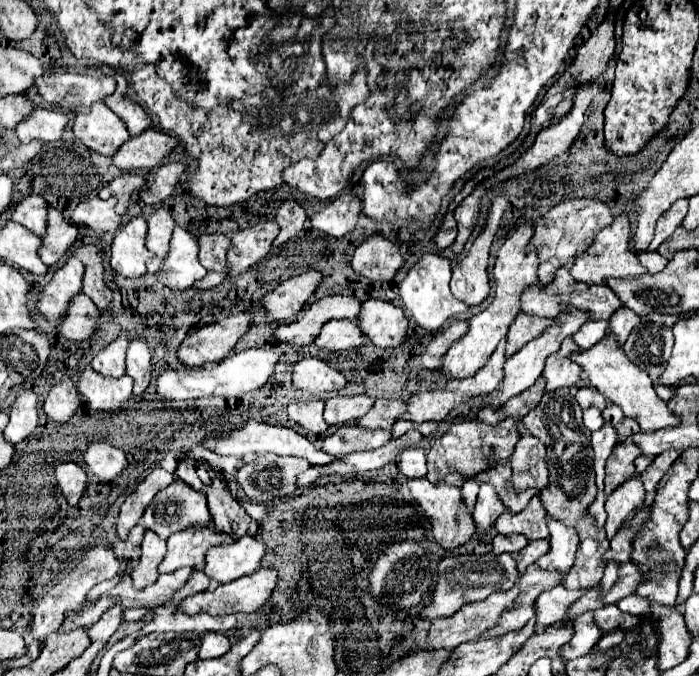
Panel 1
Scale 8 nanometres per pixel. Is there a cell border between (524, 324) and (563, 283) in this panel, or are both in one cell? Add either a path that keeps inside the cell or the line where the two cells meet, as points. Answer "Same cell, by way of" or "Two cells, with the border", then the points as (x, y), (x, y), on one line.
Two cells, with the border (521, 313), (531, 314), (532, 316), (539, 317), (552, 317), (555, 319)

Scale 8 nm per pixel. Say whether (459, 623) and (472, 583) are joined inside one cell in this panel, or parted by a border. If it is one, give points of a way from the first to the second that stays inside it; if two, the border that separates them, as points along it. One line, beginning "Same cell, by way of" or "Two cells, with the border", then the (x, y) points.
Two cells, with the border (432, 622), (437, 619), (442, 621), (452, 617), (462, 606), (485, 600), (496, 592), (511, 590), (518, 583)

